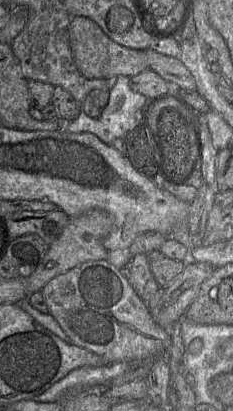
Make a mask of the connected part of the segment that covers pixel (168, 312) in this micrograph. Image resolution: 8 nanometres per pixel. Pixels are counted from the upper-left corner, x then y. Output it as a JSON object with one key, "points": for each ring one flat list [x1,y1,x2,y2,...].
{"points":[[186,263,182,273,148,301,148,308,155,323,169,331,173,324,185,317,202,283,214,270,208,263]]}

